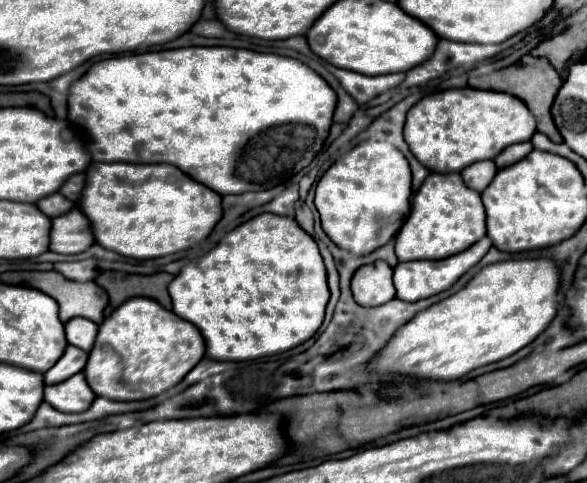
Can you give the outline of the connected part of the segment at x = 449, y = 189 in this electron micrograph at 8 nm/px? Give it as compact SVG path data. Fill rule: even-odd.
M430 173L422 183L422 189L416 191L412 211L404 221L398 237L396 237L396 255L398 261L414 261L414 259L446 259L450 255L466 251L470 245L480 241L486 235L486 215L480 193L466 187L460 173Z

